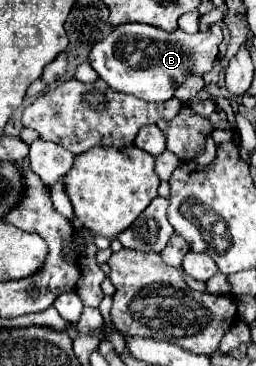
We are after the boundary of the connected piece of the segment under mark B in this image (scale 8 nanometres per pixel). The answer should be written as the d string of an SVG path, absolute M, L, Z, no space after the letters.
M125 23L115 27L101 43L91 49L89 63L111 89L131 93L149 103L165 103L173 99L175 89L179 89L189 75L203 77L213 69L221 41L223 33L219 25L209 25L207 31L189 35L181 29L167 33L153 25Z

